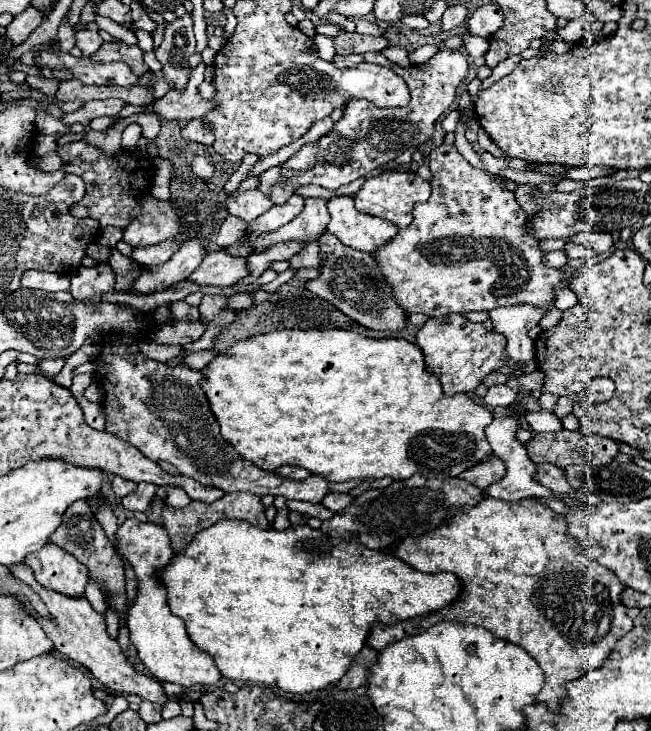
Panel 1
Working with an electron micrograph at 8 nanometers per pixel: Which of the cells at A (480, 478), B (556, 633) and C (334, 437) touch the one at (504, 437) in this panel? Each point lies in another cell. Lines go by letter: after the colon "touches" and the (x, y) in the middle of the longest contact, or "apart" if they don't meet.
A: touches (503, 474)
B: touches (507, 501)
C: touches (487, 438)

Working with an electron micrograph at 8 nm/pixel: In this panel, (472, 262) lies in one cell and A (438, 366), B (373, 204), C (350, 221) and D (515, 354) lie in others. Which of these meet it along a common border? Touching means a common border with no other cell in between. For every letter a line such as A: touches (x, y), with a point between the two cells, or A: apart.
A: touches (446, 313)
B: touches (415, 204)
C: touches (385, 242)
D: touches (519, 303)

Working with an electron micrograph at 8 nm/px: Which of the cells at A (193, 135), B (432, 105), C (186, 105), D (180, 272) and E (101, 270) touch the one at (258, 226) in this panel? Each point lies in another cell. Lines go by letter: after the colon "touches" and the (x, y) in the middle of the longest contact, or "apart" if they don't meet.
A: apart
B: touches (286, 201)
C: apart
D: apart
E: apart

